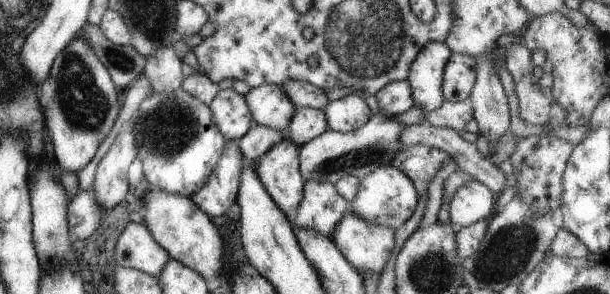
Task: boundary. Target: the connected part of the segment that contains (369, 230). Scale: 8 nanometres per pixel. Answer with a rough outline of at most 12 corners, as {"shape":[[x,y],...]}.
{"shape":[[351,210],[331,237],[360,273],[381,275],[393,227]]}

